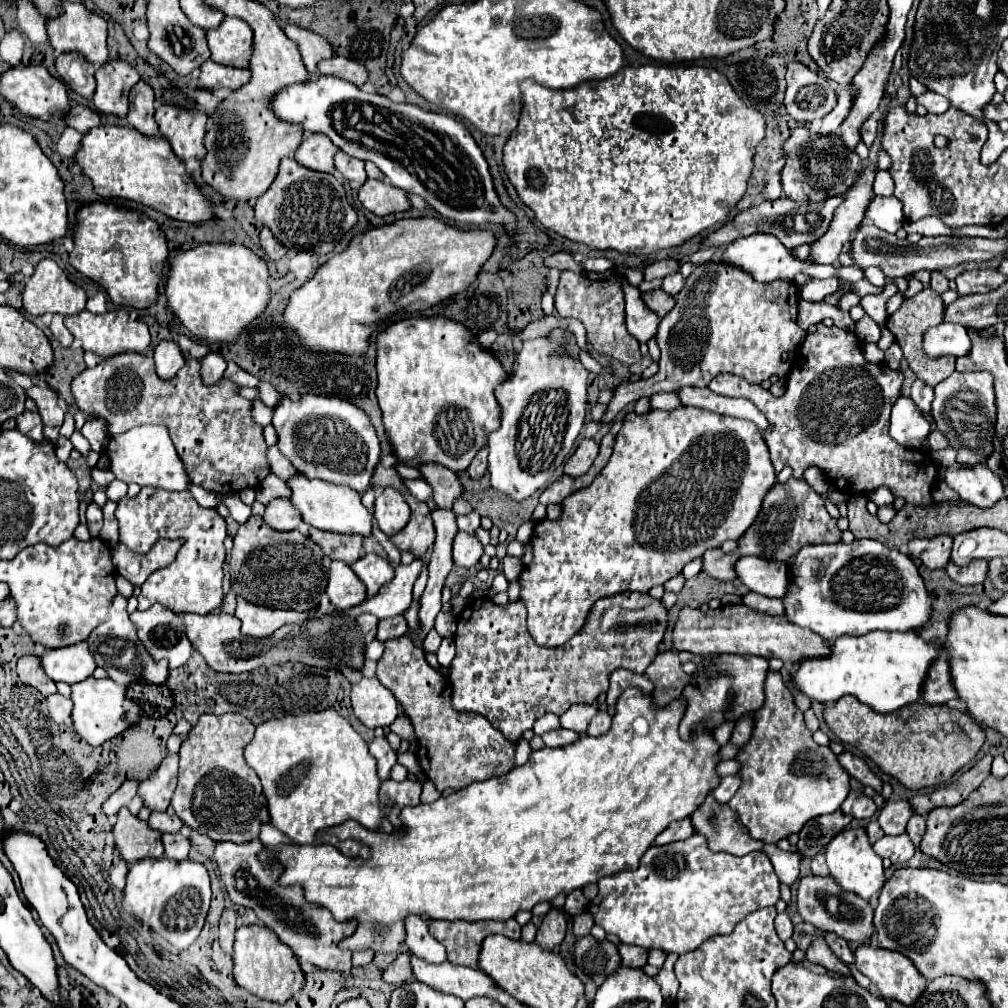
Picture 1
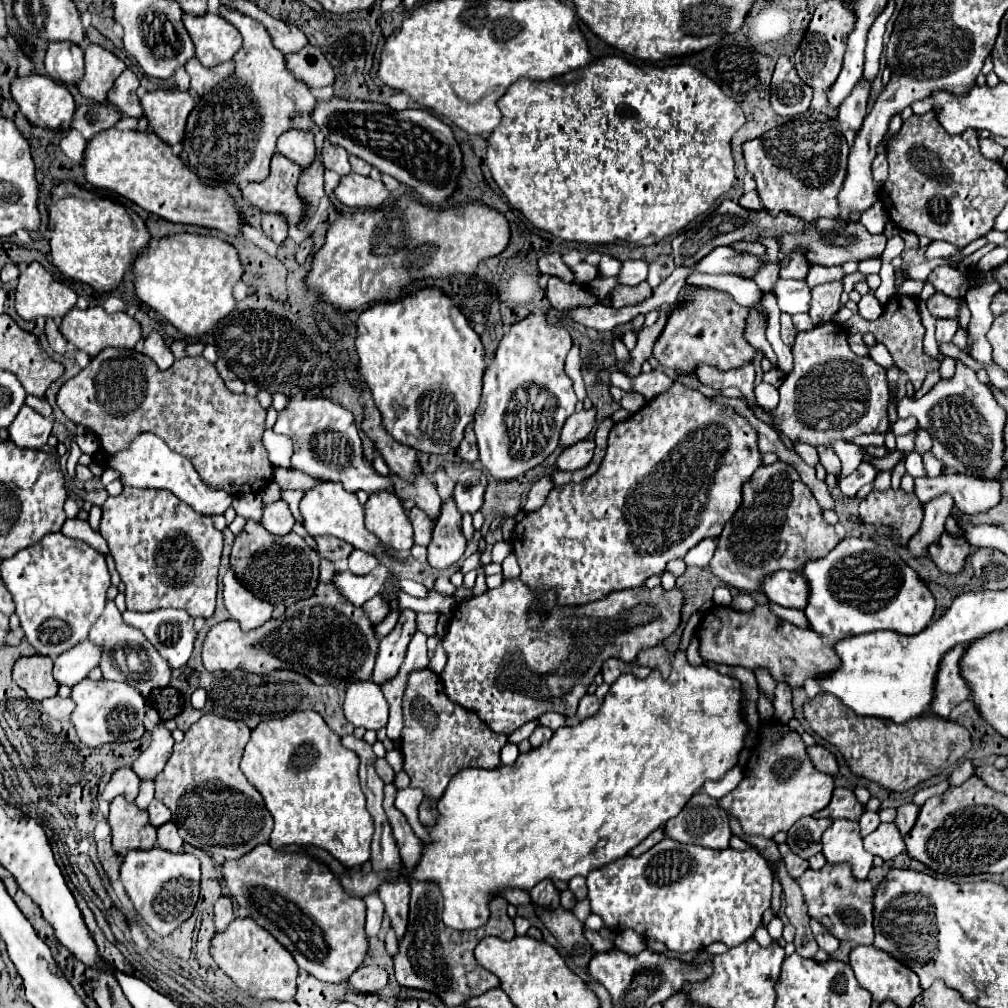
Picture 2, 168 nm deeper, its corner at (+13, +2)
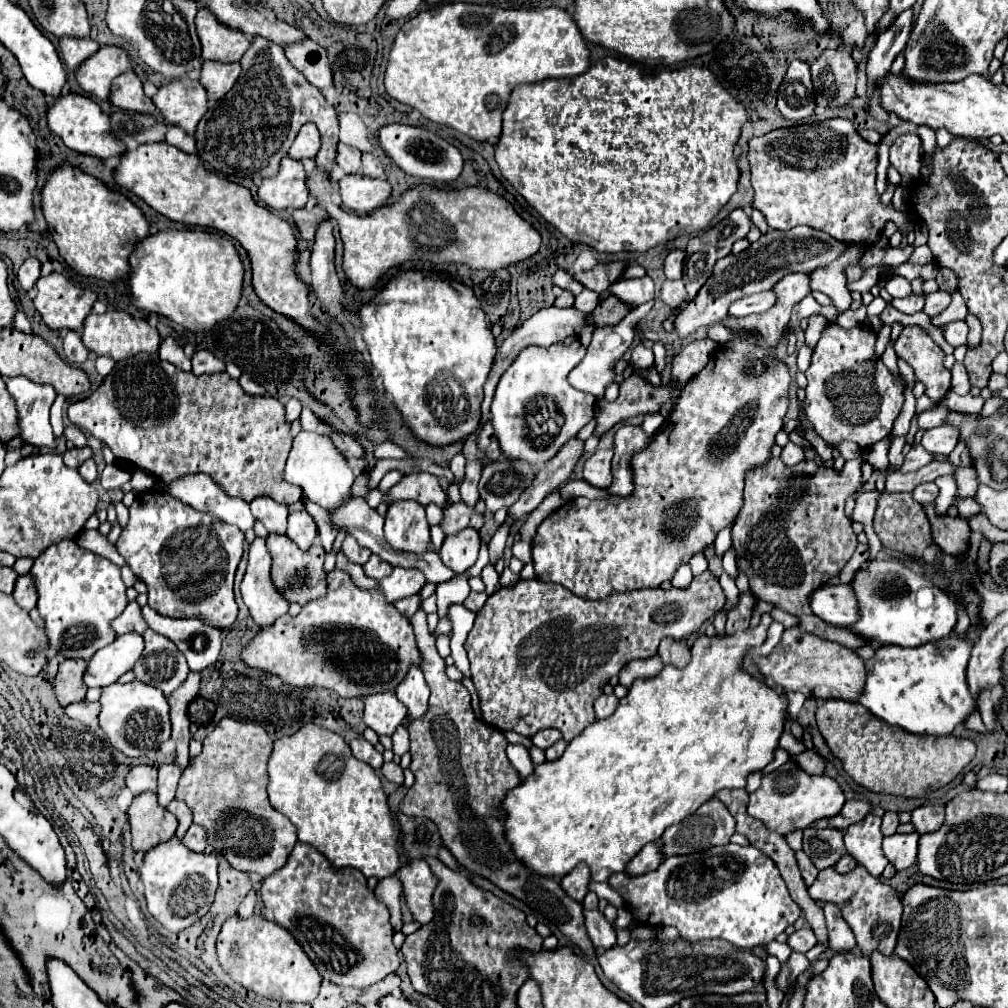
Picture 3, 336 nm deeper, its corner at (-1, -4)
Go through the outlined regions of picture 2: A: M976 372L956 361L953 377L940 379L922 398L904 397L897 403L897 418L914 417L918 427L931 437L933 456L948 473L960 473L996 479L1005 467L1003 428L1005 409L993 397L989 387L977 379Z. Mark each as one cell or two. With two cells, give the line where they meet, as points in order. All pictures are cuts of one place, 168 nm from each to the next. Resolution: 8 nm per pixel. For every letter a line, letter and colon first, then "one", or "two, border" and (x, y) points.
A: one

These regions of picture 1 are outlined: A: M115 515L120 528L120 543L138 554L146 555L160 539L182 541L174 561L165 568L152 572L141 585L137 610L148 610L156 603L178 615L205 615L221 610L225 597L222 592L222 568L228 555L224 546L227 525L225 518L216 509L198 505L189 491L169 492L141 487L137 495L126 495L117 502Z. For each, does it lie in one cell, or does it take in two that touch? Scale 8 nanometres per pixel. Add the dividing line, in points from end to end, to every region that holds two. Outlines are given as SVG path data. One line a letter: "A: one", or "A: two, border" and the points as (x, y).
A: one

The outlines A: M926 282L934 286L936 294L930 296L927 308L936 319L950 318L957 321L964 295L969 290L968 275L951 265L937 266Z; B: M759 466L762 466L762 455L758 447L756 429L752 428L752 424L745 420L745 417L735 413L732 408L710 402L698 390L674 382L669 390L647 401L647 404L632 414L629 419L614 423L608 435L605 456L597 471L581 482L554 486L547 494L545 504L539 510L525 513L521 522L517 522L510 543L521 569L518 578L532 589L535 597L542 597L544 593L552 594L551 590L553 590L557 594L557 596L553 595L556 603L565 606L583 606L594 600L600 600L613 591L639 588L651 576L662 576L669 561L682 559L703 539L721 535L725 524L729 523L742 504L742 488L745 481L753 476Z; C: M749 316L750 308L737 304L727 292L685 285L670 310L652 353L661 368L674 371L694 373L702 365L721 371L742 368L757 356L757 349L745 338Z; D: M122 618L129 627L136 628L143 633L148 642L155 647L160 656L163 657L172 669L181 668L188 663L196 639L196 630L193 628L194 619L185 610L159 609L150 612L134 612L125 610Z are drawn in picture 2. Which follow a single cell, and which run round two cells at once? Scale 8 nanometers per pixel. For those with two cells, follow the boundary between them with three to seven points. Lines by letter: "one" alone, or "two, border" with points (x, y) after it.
A: two, border (936, 292), (939, 291), (962, 298)
B: one
C: one
D: one

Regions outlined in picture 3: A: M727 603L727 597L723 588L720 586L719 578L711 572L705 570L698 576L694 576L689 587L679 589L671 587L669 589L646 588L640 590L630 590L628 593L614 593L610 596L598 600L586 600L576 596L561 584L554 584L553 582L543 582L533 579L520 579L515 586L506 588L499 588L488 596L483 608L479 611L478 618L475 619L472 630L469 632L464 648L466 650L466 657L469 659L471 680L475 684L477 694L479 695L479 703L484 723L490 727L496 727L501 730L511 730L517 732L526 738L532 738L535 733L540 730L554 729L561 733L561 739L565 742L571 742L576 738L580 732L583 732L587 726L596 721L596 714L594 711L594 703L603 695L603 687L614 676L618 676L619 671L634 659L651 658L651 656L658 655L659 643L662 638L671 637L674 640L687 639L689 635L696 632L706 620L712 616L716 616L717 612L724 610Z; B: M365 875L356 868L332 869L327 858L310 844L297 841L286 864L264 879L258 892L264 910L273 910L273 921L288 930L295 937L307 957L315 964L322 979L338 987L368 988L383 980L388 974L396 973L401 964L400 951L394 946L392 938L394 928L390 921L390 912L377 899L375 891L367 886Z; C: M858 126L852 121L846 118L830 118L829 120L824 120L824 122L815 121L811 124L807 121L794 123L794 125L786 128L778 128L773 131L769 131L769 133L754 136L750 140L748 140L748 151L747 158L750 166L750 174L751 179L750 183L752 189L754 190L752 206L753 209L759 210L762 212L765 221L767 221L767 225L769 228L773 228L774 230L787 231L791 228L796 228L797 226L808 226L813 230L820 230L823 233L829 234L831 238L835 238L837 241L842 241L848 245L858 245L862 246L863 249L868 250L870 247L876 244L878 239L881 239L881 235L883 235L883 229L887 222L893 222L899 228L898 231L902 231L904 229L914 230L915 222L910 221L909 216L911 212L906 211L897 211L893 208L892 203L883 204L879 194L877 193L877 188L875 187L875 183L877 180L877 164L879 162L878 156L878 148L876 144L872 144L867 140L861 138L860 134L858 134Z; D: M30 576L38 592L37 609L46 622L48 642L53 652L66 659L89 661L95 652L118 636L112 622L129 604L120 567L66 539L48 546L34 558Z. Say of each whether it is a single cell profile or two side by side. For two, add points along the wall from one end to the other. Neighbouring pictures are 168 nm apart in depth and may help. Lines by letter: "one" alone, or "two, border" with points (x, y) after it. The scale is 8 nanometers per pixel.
A: one
B: one
C: one
D: one

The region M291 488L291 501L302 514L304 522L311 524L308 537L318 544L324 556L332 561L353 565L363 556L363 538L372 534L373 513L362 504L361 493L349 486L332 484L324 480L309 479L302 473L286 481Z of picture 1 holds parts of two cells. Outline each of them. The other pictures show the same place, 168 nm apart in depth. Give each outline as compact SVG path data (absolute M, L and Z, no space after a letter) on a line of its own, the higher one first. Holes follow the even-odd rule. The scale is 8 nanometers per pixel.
M302 473L286 481L291 488L291 501L302 514L304 522L317 530L334 532L340 535L359 535L366 538L372 534L373 513L362 504L361 493L349 486L332 484L324 480L309 479Z
M310 528L308 537L318 544L324 556L332 561L353 565L363 556L363 537L346 535Z

